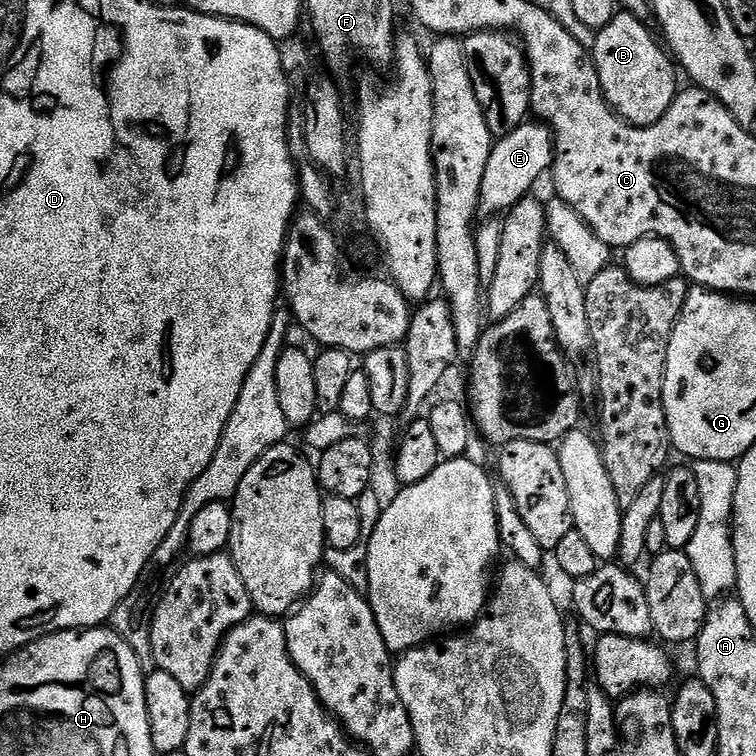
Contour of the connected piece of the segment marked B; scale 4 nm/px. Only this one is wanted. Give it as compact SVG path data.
M617 11L616 17L597 31L596 41L590 49L592 61L598 70L598 82L609 106L635 128L657 124L666 114L666 110L670 110L678 91L677 65L662 47L661 41L652 37L648 26L634 14Z

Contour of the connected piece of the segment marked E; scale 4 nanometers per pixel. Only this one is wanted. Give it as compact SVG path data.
M526 122L510 134L493 143L490 162L486 162L486 175L482 178L480 211L485 217L496 218L507 214L517 202L533 191L540 176L547 177L552 167L552 129L543 122Z

